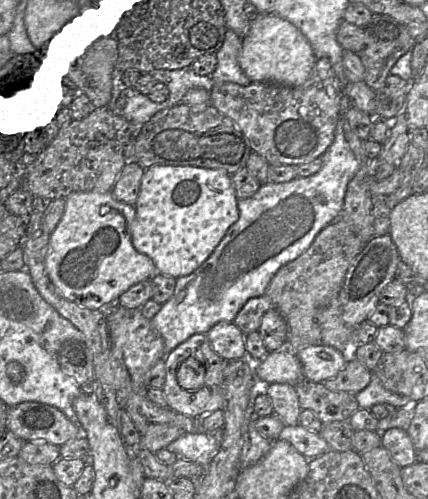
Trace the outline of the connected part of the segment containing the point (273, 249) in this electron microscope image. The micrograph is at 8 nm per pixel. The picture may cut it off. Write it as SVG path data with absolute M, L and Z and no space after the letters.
M346 114L339 117L334 140L323 154L322 167L317 173L284 183L268 182L251 197L238 199L239 219L230 226L212 254L194 272L176 279L173 295L151 318L164 341L166 354L196 333L207 334L220 321L233 322L249 299L265 294L271 279L281 267L302 255L318 234L340 216L348 183L359 169L359 163L344 136Z

